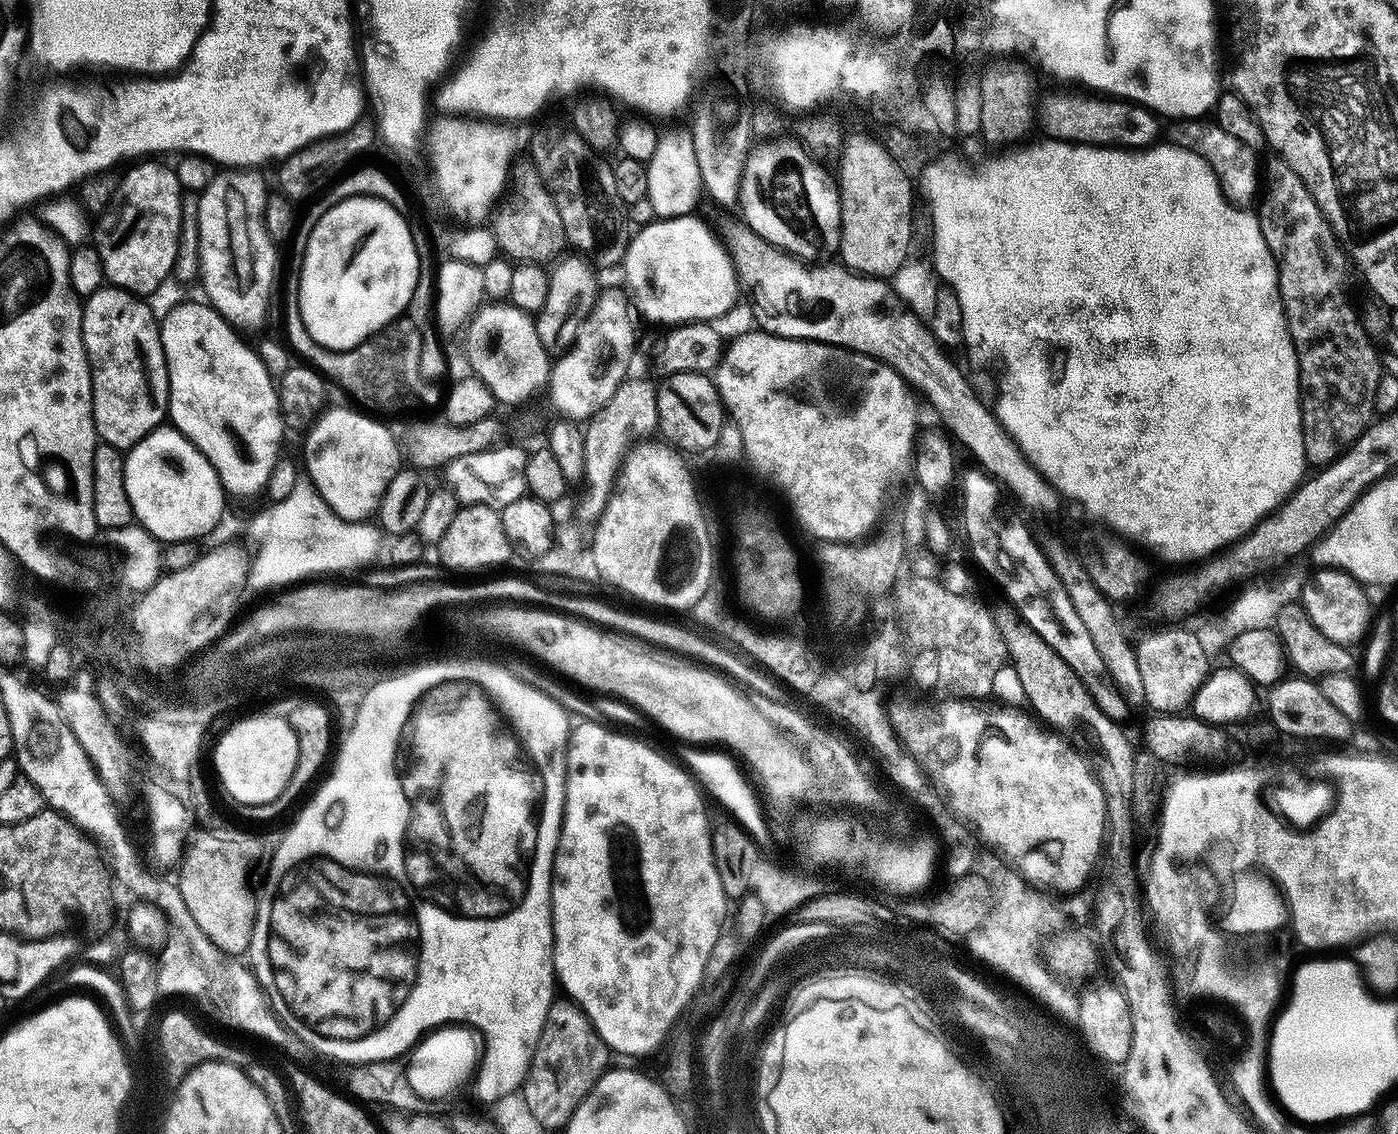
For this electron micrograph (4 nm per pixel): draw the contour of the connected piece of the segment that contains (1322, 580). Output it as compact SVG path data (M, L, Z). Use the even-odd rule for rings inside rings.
M1321 567L1318 571L1309 580L1303 581L1299 603L1303 604L1310 622L1314 622L1314 626L1322 630L1330 642L1356 646L1360 639L1363 641L1369 635L1374 621L1372 604L1364 593L1367 592L1365 585L1339 568Z

